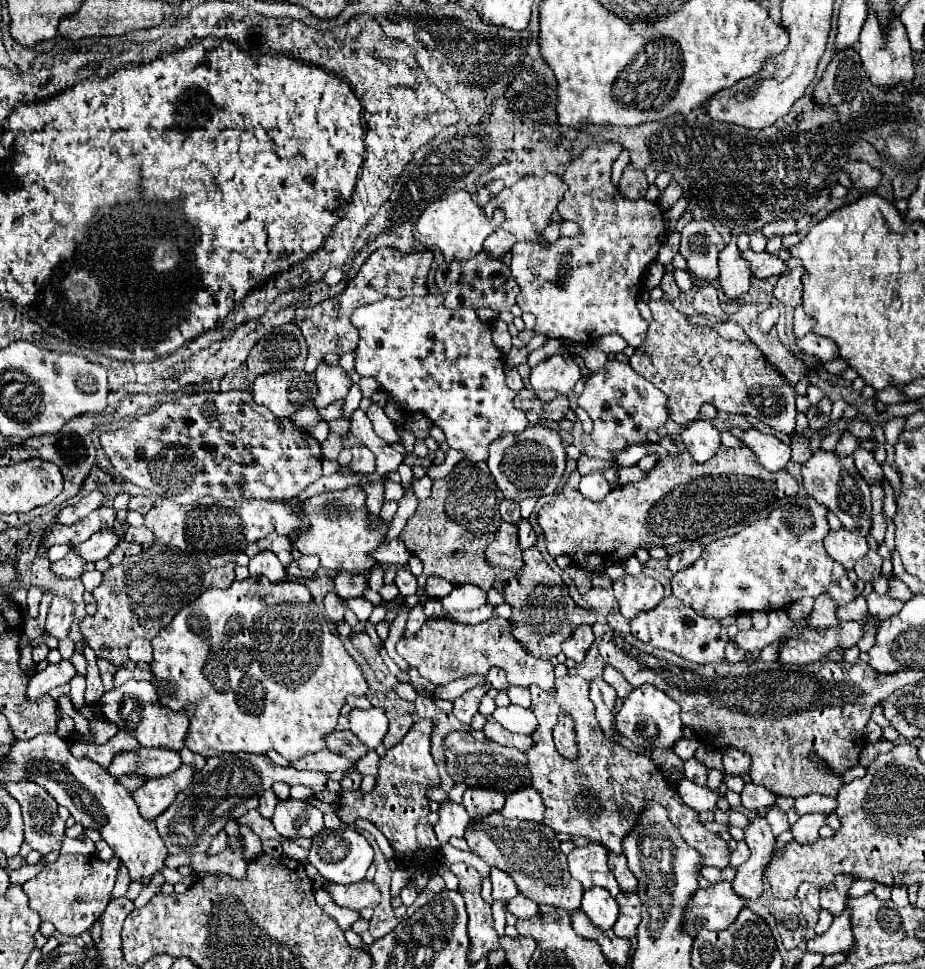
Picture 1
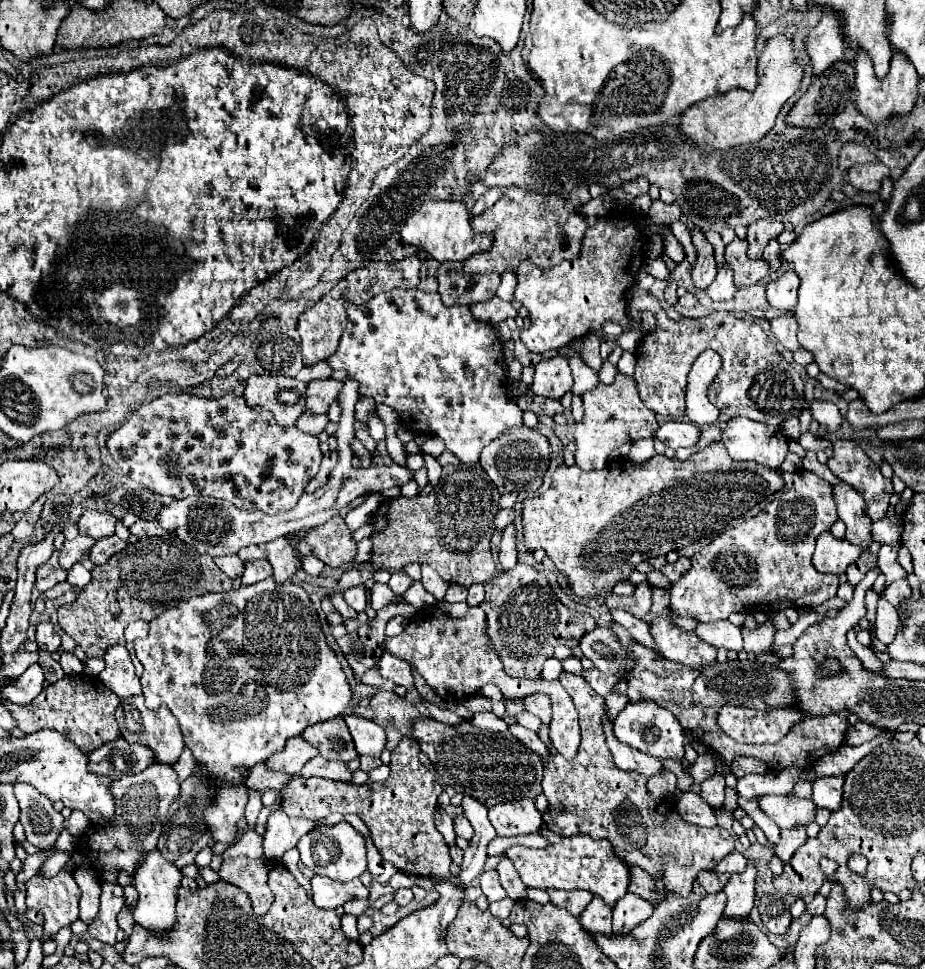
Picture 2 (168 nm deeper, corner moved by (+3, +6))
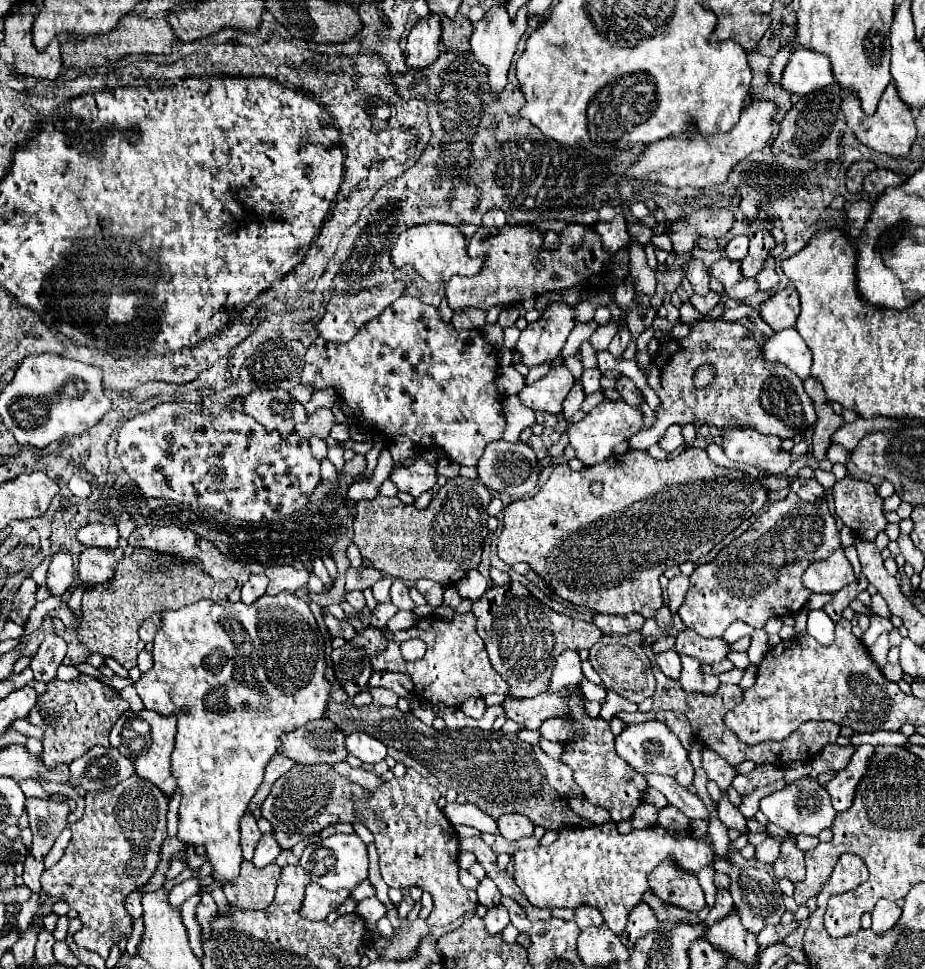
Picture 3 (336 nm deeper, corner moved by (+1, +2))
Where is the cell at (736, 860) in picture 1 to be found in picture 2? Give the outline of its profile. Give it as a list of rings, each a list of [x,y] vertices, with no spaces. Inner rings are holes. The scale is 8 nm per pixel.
[[[731,850],[731,852],[715,866],[715,872],[719,872],[719,874],[723,874],[723,872],[735,874],[735,872],[743,872],[745,866],[747,866],[747,858],[745,858],[739,850]]]

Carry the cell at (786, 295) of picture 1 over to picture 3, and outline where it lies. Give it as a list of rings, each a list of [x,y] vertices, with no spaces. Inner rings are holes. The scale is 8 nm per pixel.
[[[787,288],[781,292],[775,292],[771,298],[767,298],[759,306],[761,320],[771,324],[773,330],[785,330],[793,328],[795,320],[799,316],[799,296],[795,288]]]

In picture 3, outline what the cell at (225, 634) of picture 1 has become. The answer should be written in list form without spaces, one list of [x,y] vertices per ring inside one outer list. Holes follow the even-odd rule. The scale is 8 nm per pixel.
[[[281,592],[277,596],[261,596],[257,604],[243,604],[243,602],[211,602],[211,600],[199,600],[195,604],[189,604],[185,608],[179,608],[175,612],[165,612],[163,614],[163,626],[157,632],[153,640],[153,668],[145,674],[141,674],[141,680],[135,684],[139,698],[143,700],[147,710],[159,712],[159,714],[177,714],[179,718],[179,732],[177,732],[177,744],[173,750],[173,778],[177,780],[177,786],[181,790],[181,806],[179,806],[179,840],[185,846],[203,846],[205,848],[205,858],[211,864],[211,876],[215,882],[221,886],[233,882],[239,876],[239,866],[243,862],[241,848],[239,848],[239,820],[245,814],[251,798],[255,796],[267,762],[271,756],[277,752],[281,746],[279,736],[285,732],[291,732],[299,726],[303,726],[309,720],[319,720],[323,718],[327,710],[327,700],[331,684],[325,680],[325,646],[323,646],[323,636],[317,628],[317,622],[307,606],[305,600],[297,598],[295,594]]]

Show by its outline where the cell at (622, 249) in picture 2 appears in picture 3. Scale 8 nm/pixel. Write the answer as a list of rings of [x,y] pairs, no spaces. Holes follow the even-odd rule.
[[[551,304],[543,318],[529,324],[515,346],[515,352],[521,354],[521,362],[527,368],[551,362],[559,356],[569,332],[573,330],[573,306],[569,304]]]

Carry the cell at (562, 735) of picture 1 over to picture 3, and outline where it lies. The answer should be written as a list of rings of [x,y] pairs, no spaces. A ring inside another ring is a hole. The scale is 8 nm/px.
[[[471,612],[455,614],[453,622],[445,622],[439,618],[425,618],[417,622],[413,628],[403,630],[403,632],[385,630],[385,638],[387,638],[387,648],[371,656],[371,668],[407,674],[413,680],[415,696],[427,700],[429,704],[441,702],[445,706],[461,706],[463,700],[471,696],[483,698],[491,692],[505,694],[505,696],[509,694],[507,682],[501,676],[497,676],[493,666],[489,664],[483,640],[479,638],[475,630],[475,616]],[[411,638],[419,638],[427,644],[425,656],[415,662],[407,662],[401,656],[401,644]]]

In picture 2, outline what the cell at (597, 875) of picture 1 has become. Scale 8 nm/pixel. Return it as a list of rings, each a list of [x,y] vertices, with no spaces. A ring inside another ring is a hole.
[[[577,834],[563,838],[559,844],[553,844],[545,850],[511,846],[505,852],[515,864],[521,880],[531,888],[557,888],[557,890],[589,890],[601,896],[609,906],[613,906],[629,886],[629,868],[625,862],[615,858],[613,848],[607,840],[593,840],[589,834]]]

